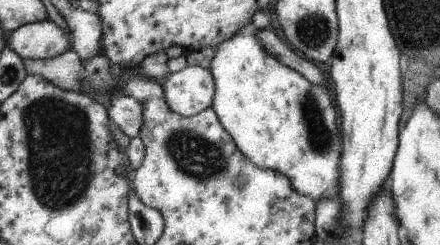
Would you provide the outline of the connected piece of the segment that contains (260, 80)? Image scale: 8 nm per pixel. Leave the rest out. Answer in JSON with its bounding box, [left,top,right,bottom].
[208,23,341,202]

